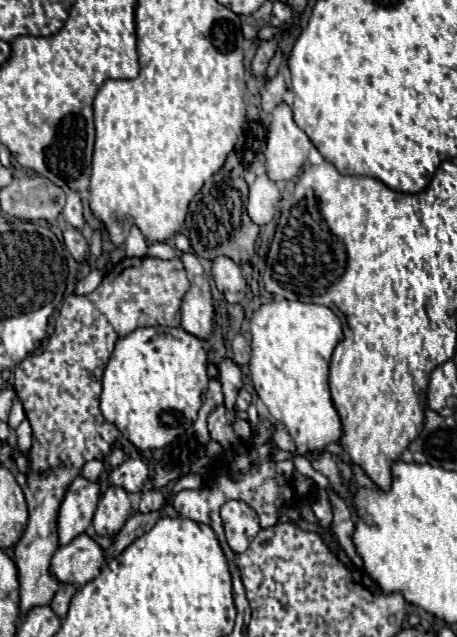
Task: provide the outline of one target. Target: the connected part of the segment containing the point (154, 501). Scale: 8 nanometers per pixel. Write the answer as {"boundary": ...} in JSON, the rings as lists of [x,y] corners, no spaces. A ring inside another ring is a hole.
{"boundary":[[[145,492],[141,494],[141,504],[139,504],[139,512],[147,514],[149,512],[161,512],[161,508],[165,508],[167,500],[161,492]]]}

